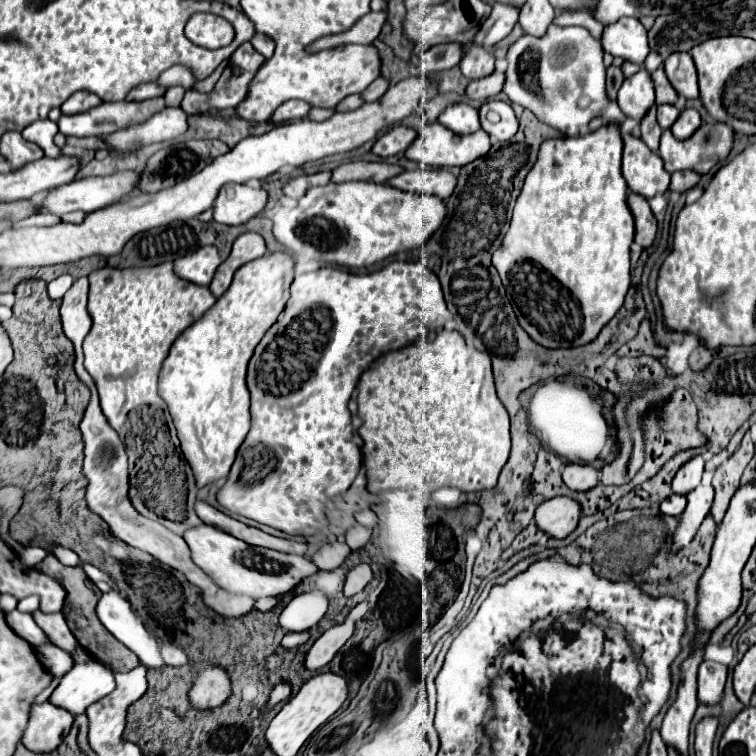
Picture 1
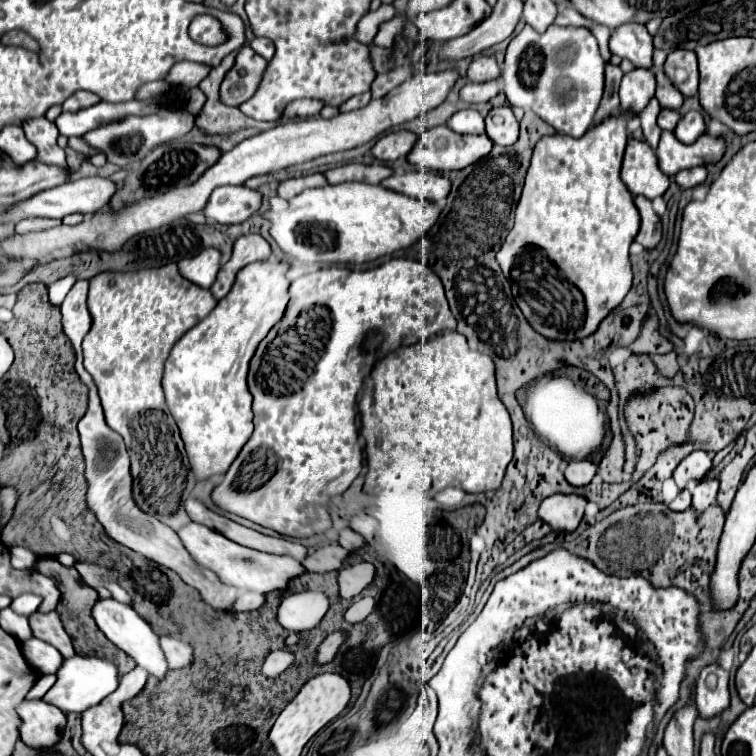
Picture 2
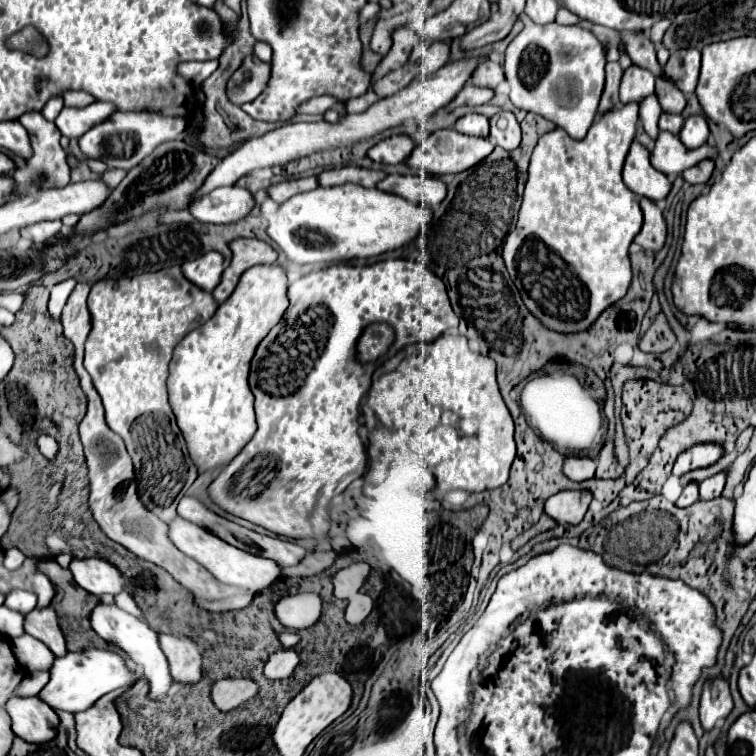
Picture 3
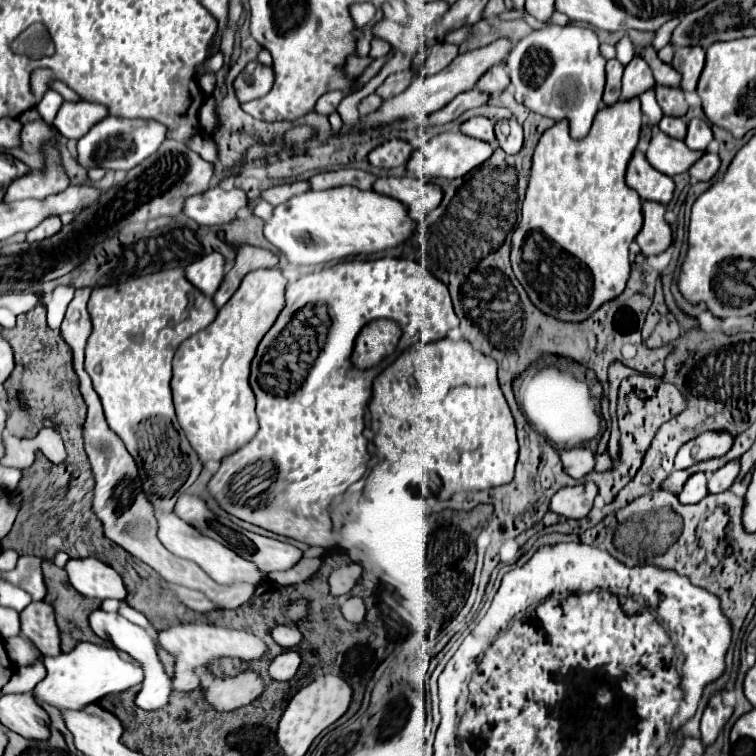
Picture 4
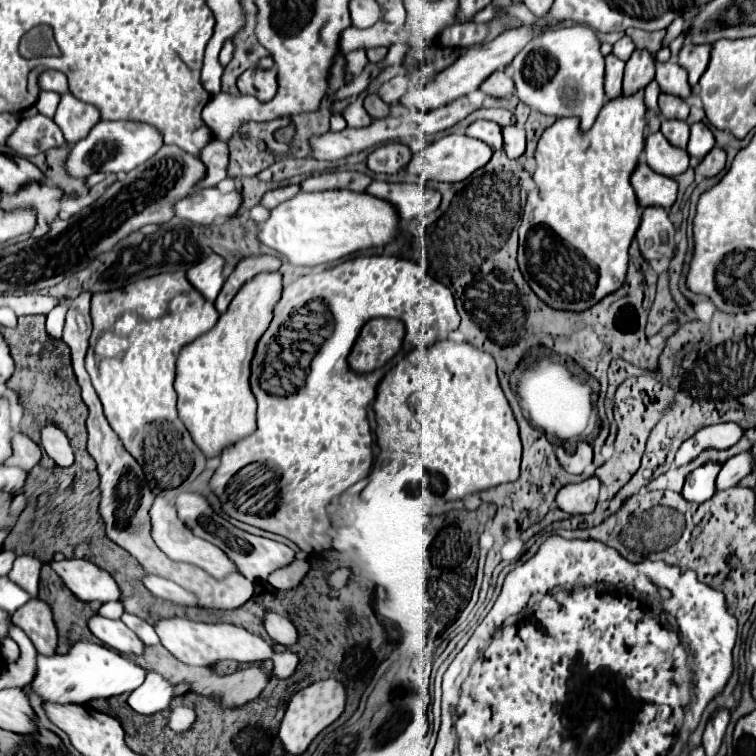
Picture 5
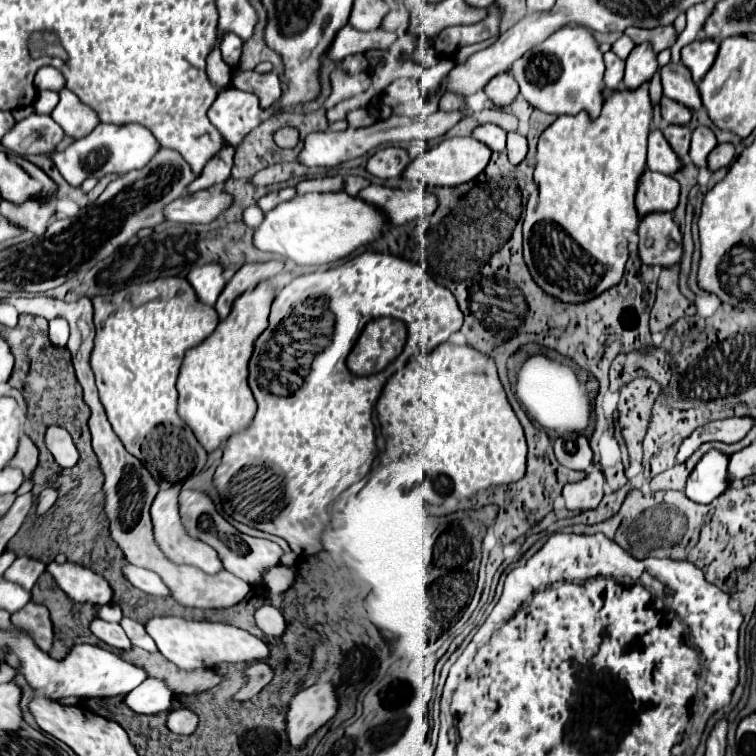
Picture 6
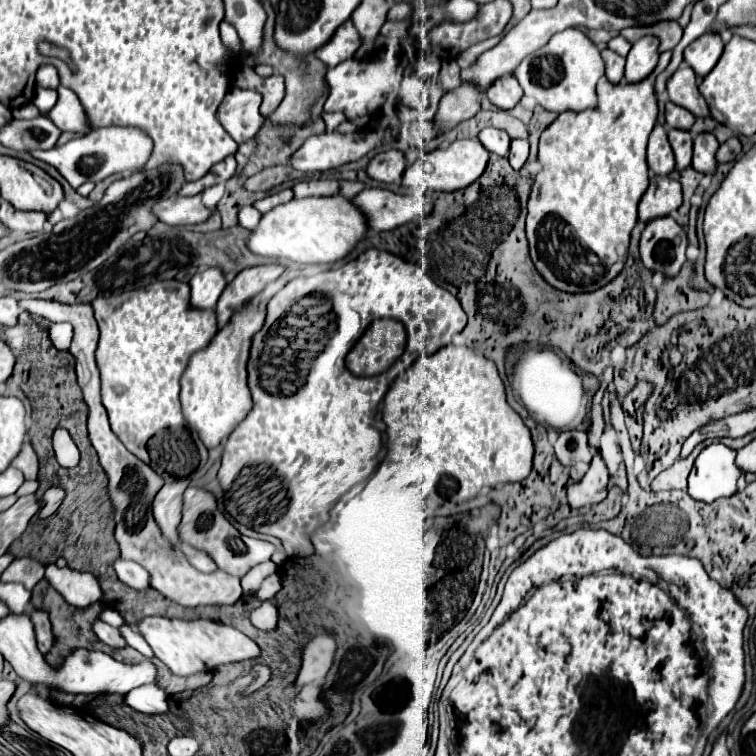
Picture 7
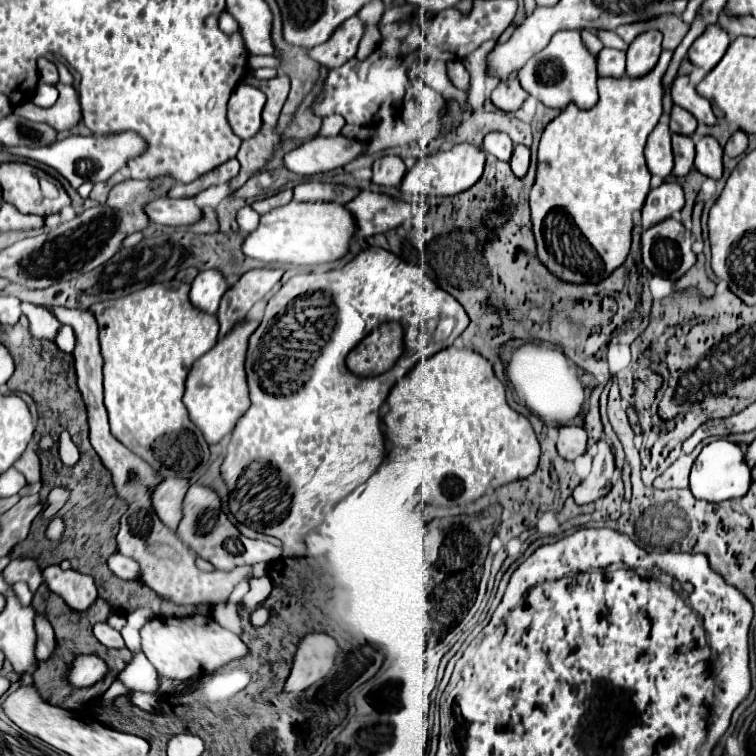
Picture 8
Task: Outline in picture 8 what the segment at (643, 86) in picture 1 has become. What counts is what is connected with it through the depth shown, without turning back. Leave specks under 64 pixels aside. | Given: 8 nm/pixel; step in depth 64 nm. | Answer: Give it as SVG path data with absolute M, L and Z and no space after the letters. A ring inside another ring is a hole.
M648 30L638 34L634 42L628 46L628 60L626 60L626 76L644 76L648 74L662 52L662 32Z

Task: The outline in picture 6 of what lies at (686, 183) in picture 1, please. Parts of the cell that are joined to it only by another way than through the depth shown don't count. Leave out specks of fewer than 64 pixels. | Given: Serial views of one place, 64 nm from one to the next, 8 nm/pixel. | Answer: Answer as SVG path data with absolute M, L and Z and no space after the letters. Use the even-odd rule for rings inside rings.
M724 142L724 144L718 144L712 152L710 152L710 162L708 162L708 168L714 172L718 168L724 168L728 166L736 156L736 150L734 150L734 144L732 142Z

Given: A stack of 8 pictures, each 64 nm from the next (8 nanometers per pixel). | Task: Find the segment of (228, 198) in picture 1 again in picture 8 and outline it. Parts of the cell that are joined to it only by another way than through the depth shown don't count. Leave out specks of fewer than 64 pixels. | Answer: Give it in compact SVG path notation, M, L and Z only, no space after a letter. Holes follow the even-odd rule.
M156 198L144 206L146 216L154 224L164 224L164 226L186 226L194 224L200 220L202 210L194 204L194 198Z

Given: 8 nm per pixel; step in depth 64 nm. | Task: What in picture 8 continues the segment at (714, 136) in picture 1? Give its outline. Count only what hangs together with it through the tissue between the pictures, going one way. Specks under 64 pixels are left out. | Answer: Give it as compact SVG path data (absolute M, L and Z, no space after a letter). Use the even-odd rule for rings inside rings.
M658 124L646 142L646 162L654 176L666 178L674 168L674 156L670 146L670 128L668 124Z

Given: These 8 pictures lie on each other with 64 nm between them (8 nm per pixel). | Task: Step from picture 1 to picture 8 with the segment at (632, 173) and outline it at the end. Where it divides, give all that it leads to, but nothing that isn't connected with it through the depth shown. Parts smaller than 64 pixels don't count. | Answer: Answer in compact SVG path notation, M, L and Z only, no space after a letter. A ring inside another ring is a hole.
M664 182L658 188L652 188L646 204L642 208L642 228L652 228L662 220L670 218L674 212L680 212L684 206L684 192L678 184Z

